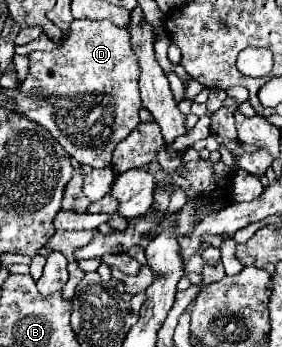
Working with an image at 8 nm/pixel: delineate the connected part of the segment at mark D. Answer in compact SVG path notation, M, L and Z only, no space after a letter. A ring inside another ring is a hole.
M72 21L68 39L48 51L36 51L28 55L30 59L30 73L24 83L18 85L16 95L16 113L26 115L34 123L42 125L50 131L50 135L78 161L86 163L94 169L108 167L112 161L114 147L140 125L138 111L142 107L140 101L140 65L136 63L136 53L130 45L130 35L126 29L116 27L108 21Z

